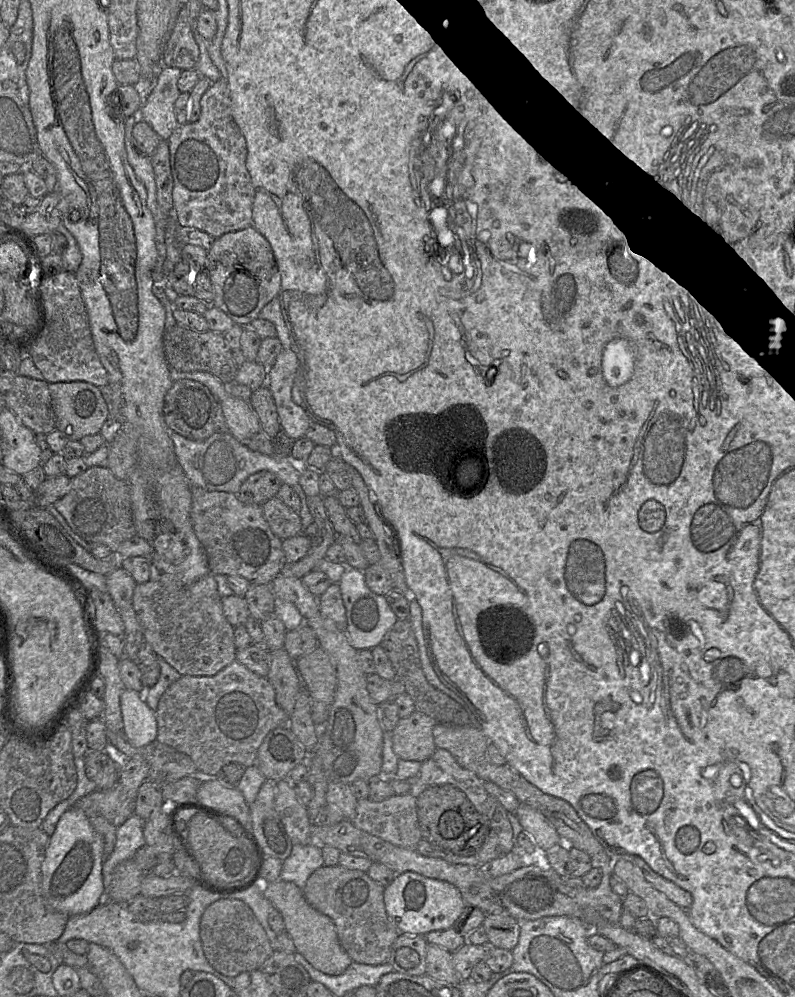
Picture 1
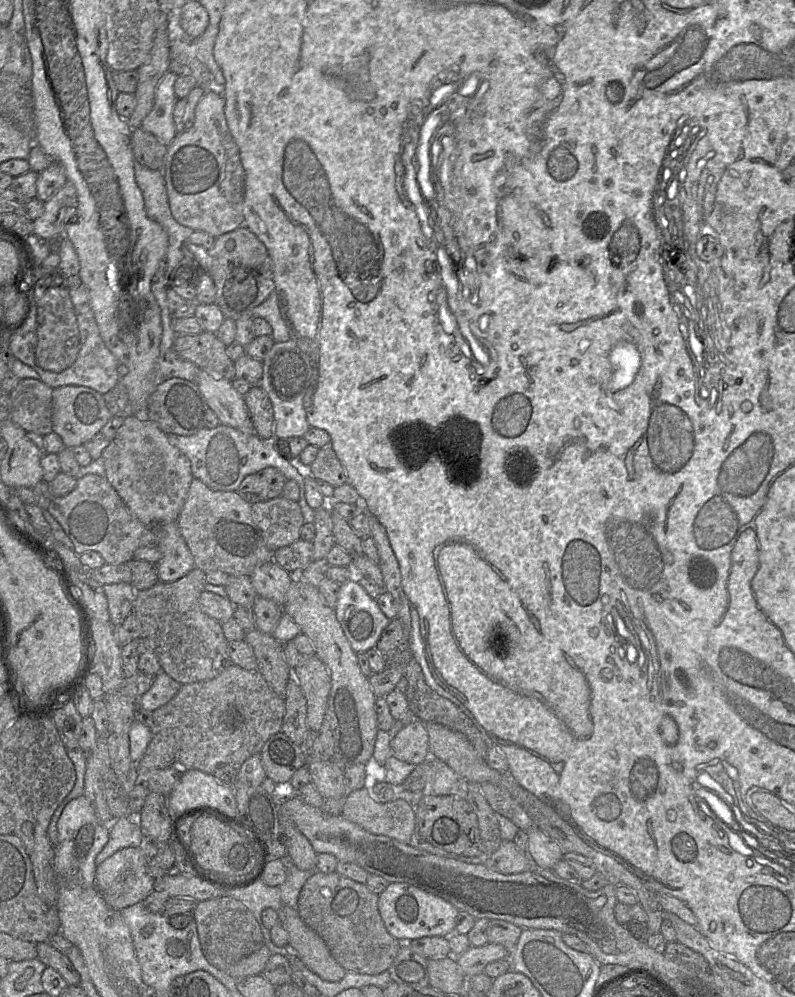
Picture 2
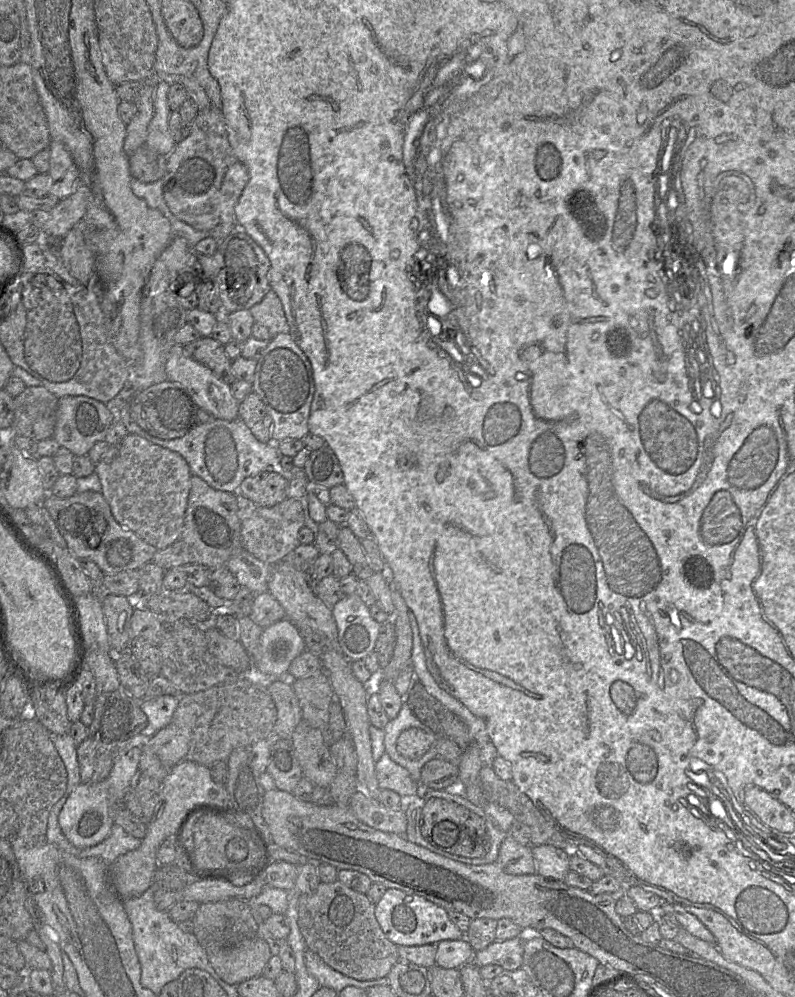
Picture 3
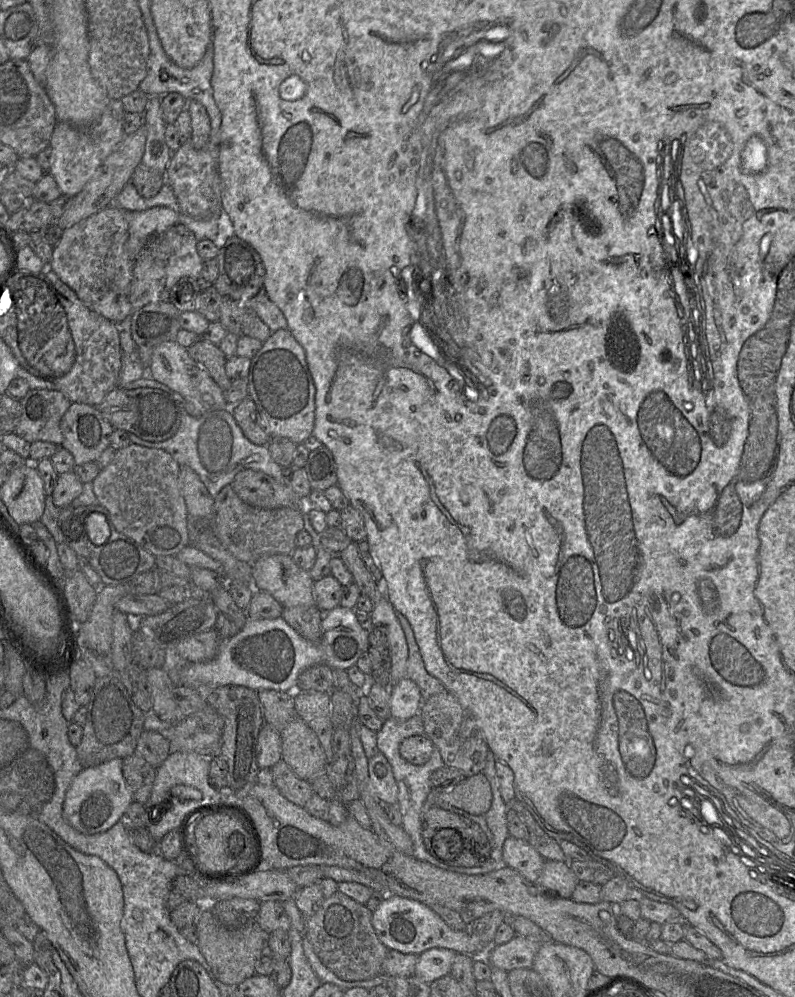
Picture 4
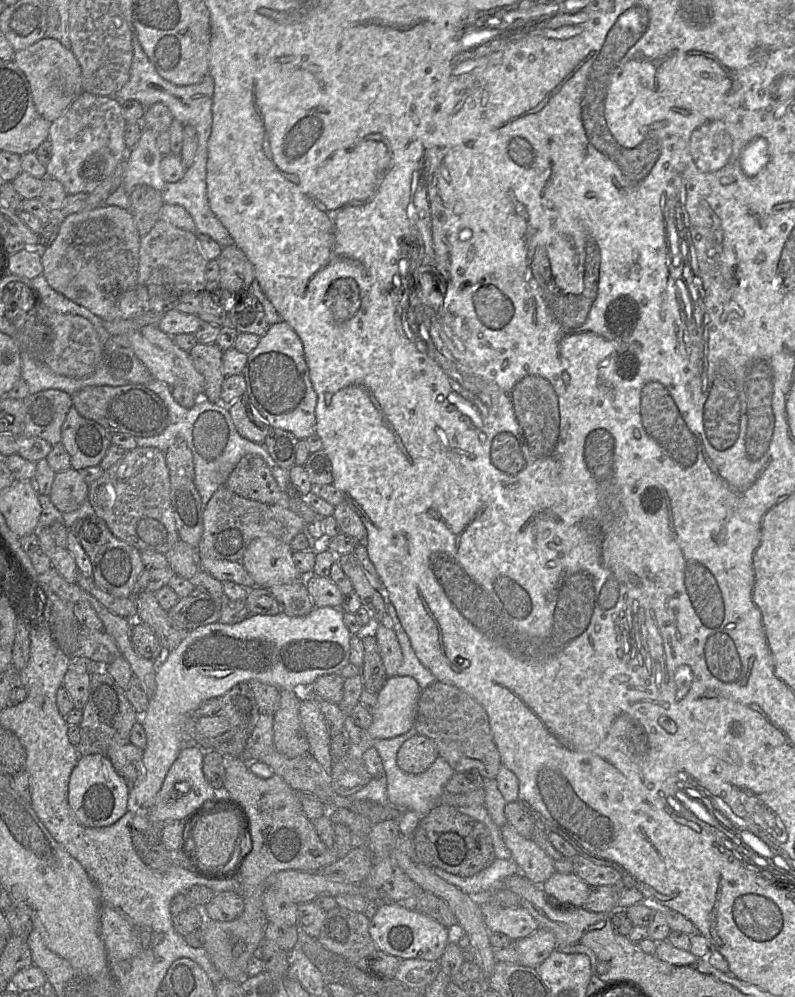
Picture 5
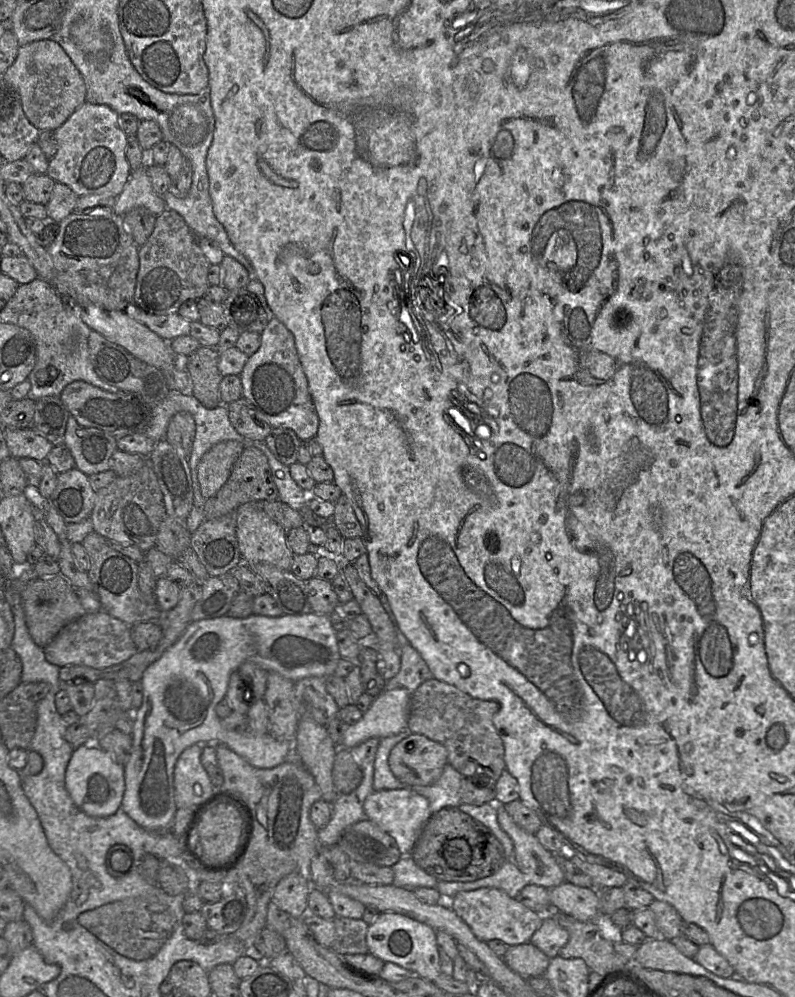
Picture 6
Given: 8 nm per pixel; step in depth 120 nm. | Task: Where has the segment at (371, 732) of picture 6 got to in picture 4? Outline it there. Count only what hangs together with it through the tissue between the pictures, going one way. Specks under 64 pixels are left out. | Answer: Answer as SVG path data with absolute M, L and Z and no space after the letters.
M404 678L389 690L391 717L407 720L420 712L422 696L414 681Z

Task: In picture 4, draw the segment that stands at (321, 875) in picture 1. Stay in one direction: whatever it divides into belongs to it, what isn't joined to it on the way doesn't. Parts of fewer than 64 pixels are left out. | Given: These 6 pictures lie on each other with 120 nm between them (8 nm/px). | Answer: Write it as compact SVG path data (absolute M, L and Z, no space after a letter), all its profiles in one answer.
M336 891L324 899L314 915L304 918L303 937L311 942L321 962L342 980L371 979L381 975L382 963L389 951L372 926L372 915L366 905Z

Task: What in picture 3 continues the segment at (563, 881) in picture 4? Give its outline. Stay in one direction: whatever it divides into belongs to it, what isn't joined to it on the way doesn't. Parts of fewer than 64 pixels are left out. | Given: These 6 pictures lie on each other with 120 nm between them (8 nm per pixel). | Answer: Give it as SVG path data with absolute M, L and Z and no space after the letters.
M551 845L532 846L532 853L536 873L544 878L563 882L570 871L570 857L563 849Z

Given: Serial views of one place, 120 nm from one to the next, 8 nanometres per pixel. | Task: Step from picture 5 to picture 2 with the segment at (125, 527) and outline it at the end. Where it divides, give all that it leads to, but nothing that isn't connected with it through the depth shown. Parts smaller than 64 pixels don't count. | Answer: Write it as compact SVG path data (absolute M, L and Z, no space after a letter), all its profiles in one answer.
M125 415L121 427L103 450L105 478L117 492L128 510L145 526L177 522L193 479L190 462L181 451L168 442L168 436L144 416Z

